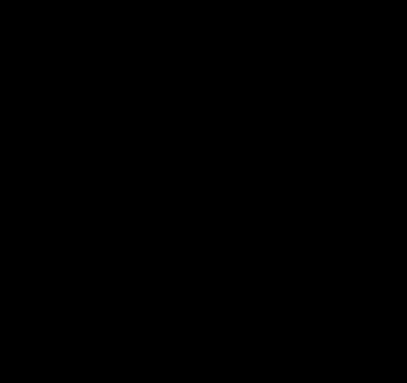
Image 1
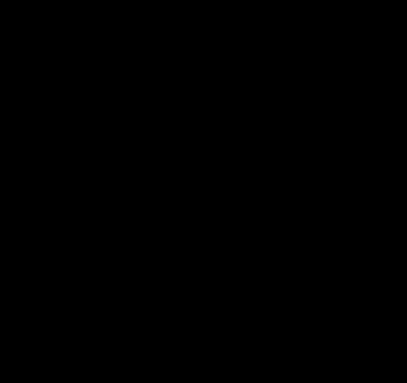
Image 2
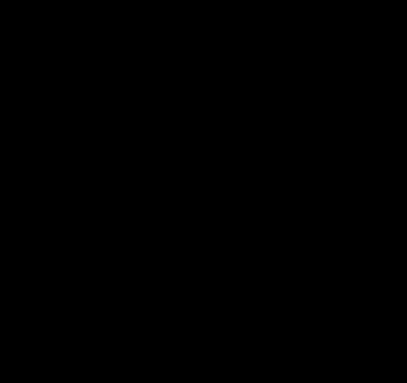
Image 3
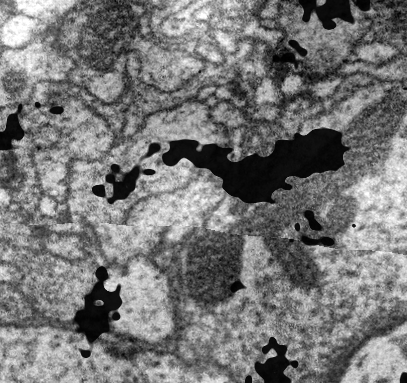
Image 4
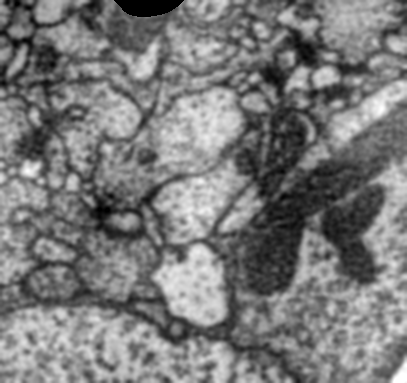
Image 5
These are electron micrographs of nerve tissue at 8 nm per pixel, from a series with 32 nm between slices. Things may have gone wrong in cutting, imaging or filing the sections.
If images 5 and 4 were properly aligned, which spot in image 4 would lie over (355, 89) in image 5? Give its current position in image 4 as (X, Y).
(324, 97)

